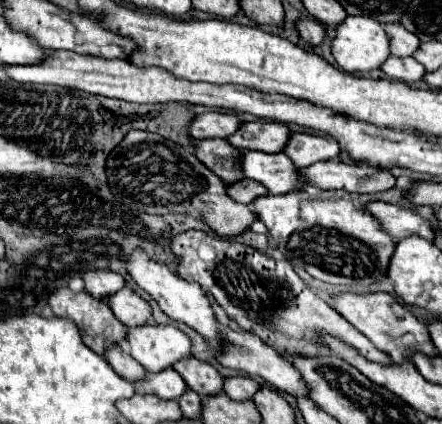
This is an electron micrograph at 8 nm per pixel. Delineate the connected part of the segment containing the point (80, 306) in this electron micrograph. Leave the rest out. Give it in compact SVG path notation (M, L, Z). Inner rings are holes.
M59 288L55 290L51 296L49 296L49 306L53 310L55 316L61 316L61 318L71 318L79 332L81 332L81 338L85 342L85 346L89 346L93 352L97 354L103 354L105 348L109 348L111 344L115 344L117 340L123 340L123 334L125 334L125 326L117 322L115 314L111 312L111 308L107 306L107 302L103 300L97 300L97 298L91 298L85 290L81 292L73 292L69 288Z

